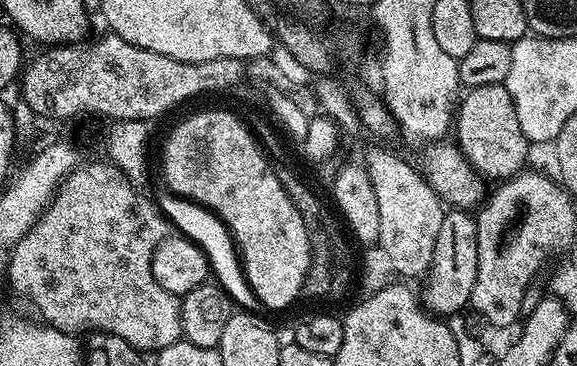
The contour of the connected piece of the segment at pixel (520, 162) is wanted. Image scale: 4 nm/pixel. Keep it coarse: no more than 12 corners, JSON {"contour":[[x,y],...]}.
{"contour":[[504,85],[468,90],[455,144],[482,178],[526,168],[531,143]]}

